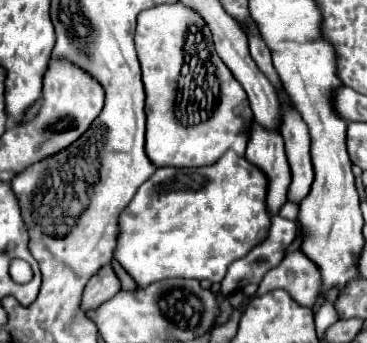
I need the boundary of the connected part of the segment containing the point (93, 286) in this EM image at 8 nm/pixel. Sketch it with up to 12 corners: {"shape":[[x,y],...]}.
{"shape":[[107,264],[85,286],[81,310],[97,310],[119,292]]}

